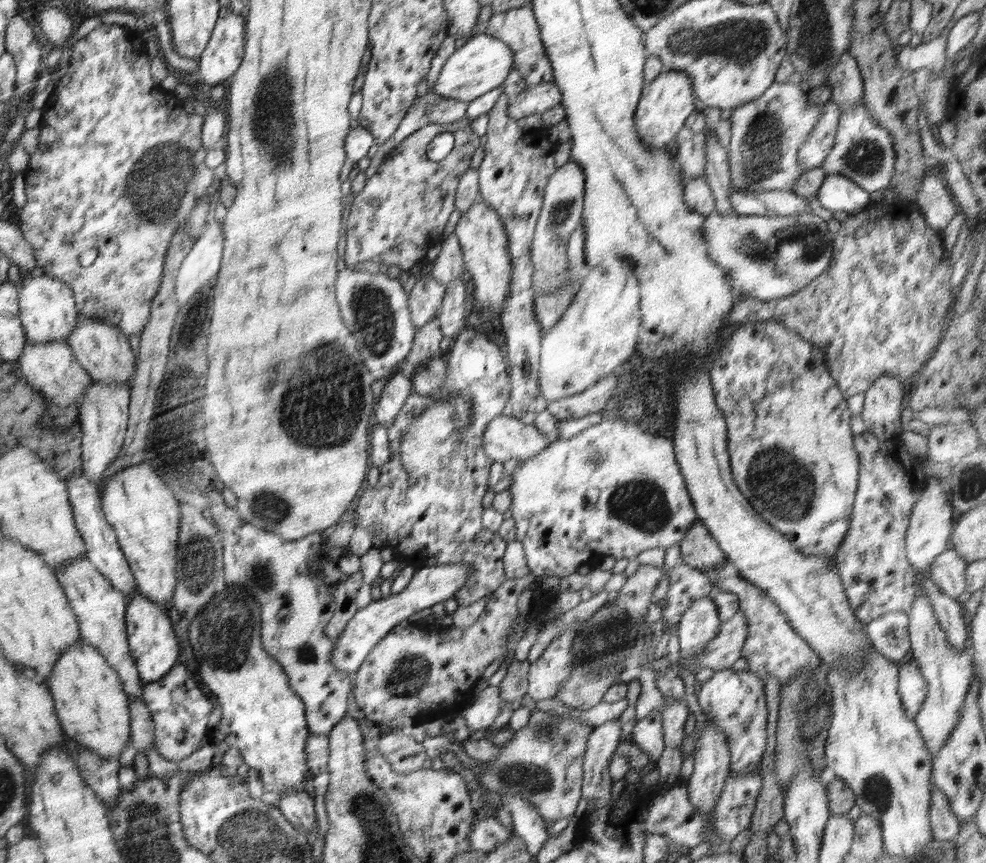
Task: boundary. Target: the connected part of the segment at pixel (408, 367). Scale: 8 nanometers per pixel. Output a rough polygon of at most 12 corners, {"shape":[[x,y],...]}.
{"shape":[[439,314],[416,329],[398,371],[412,380],[428,359],[443,355]]}

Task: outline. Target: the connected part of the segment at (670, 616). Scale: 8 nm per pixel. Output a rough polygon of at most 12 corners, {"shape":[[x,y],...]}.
{"shape":[[681,561],[669,573],[662,604],[664,632],[678,630],[694,600],[712,596],[717,584]]}

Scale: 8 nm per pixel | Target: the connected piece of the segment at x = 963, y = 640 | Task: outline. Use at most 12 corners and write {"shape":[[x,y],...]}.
{"shape":[[927,570],[921,590],[952,648],[968,651],[969,629],[956,599],[942,594]]}

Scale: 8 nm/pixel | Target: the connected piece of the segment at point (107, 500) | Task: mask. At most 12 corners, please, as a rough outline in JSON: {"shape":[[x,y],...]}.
{"shape":[[144,462],[108,477],[105,517],[137,589],[171,606],[179,501]]}

